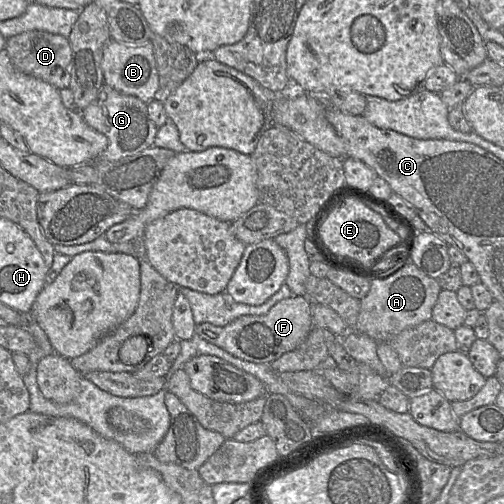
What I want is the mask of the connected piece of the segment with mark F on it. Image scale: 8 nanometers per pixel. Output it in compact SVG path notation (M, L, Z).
M292 296L276 303L265 315L241 316L222 327L202 323L196 327L196 334L237 358L258 364L271 364L285 353L298 348L312 327L312 302L307 296Z

